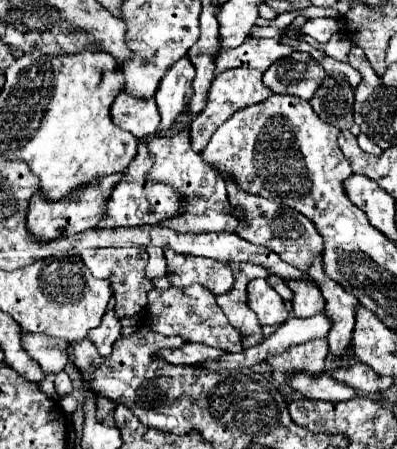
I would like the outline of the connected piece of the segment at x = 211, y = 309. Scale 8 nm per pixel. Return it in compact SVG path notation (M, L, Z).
M189 285L189 287L171 287L167 291L151 289L149 291L149 303L147 303L147 317L145 325L161 335L181 335L187 341L197 341L215 349L223 349L229 353L239 353L241 347L241 333L225 319L225 313L217 307L215 295L201 287L201 285Z

